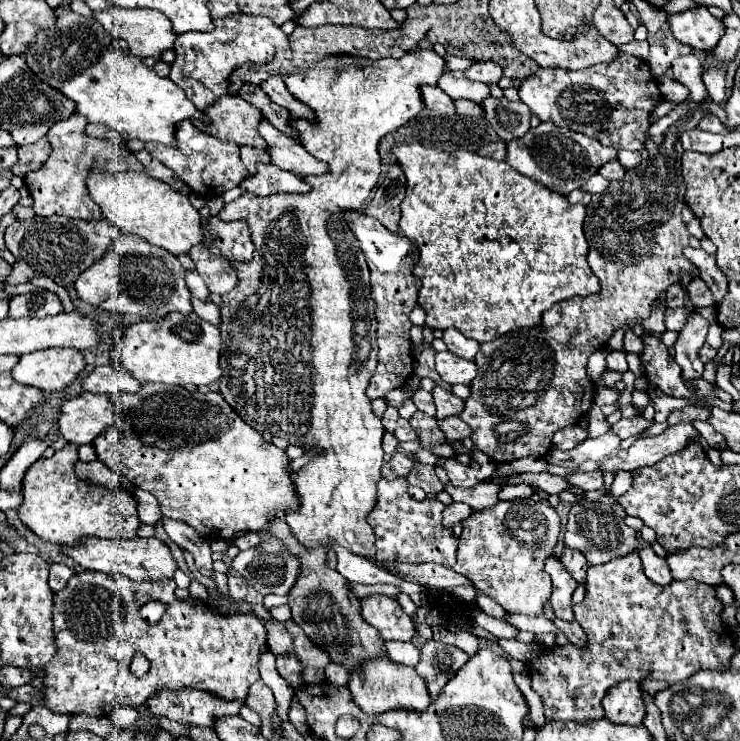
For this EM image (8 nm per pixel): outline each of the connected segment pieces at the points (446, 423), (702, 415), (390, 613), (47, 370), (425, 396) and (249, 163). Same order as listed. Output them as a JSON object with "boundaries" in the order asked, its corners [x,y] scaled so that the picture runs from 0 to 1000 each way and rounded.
{"boundaries":[[[[619,561],[592,567],[592,575],[595,575],[595,580],[600,583],[600,588],[605,594],[627,594],[627,591],[632,591],[638,586],[635,575],[630,570],[622,570]]],[[[930,548],[924,553],[914,553],[905,559],[903,572],[914,572],[914,570],[938,570],[938,567],[957,567],[957,556],[954,548]]],[[[495,804],[486,807],[486,829],[492,839],[505,845],[519,864],[551,866],[559,858],[559,842],[541,815],[527,804]]],[[[51,472],[27,480],[16,497],[16,510],[54,526],[84,526],[116,494],[108,472]]],[[[562,526],[559,534],[557,534],[562,551],[578,561],[589,561],[589,551],[586,551],[586,540],[584,540],[584,532],[576,529],[576,526]]],[[[327,197],[327,200],[324,200],[324,205],[327,205],[327,208],[324,208],[324,213],[327,213],[327,219],[332,221],[332,227],[335,227],[335,232],[338,232],[338,235],[343,235],[346,220],[364,220],[366,217],[359,202],[346,202],[346,200],[341,200],[341,197]]]]}

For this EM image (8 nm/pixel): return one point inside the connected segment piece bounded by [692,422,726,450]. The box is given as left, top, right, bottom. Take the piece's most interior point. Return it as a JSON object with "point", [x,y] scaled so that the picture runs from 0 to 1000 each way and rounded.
{"point":[965,592]}

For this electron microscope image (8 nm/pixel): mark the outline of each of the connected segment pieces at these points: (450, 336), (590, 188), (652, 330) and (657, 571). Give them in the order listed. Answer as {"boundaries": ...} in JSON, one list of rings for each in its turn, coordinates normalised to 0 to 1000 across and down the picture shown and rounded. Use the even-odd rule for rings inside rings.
{"boundaries":[[[[616,443],[600,445],[597,459],[600,459],[600,464],[605,467],[608,475],[614,475],[616,480],[630,483],[630,486],[641,486],[643,475],[649,472],[649,464],[646,464],[646,462],[641,462],[641,459],[630,456],[630,453],[624,453]]],[[[803,235],[803,238],[797,238],[797,240],[792,243],[792,248],[786,251],[786,256],[797,259],[797,262],[808,262],[808,259],[816,259],[819,254],[822,254],[822,243],[819,243],[816,238],[811,238],[811,235]]],[[[892,408],[889,413],[881,413],[881,424],[878,429],[873,429],[868,435],[868,443],[870,443],[870,453],[878,453],[878,451],[895,451],[900,443],[897,443],[897,432],[895,432],[895,421],[900,418],[900,408]]],[[[878,737],[862,742],[862,750],[865,750],[865,756],[868,756],[868,769],[870,769],[870,775],[873,775],[881,785],[886,785],[886,788],[892,788],[892,791],[903,791],[903,788],[908,785],[908,775],[905,775],[905,769],[903,769],[900,756],[892,753],[892,750],[886,750]]]]}

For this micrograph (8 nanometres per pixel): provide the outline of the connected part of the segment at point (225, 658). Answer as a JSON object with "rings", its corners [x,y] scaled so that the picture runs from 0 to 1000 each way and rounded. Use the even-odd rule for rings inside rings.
{"rings":[[[114,769],[114,772],[105,772],[100,775],[95,783],[92,783],[92,791],[89,796],[81,796],[81,802],[73,802],[73,821],[70,821],[70,837],[73,837],[73,861],[76,861],[76,888],[70,888],[70,893],[59,901],[59,928],[57,928],[57,937],[59,937],[59,953],[78,961],[78,964],[122,964],[122,966],[149,966],[159,953],[178,953],[178,955],[186,955],[192,953],[200,939],[205,939],[208,934],[219,931],[219,928],[227,928],[227,931],[243,931],[243,928],[268,928],[268,931],[276,931],[276,934],[284,934],[286,939],[297,942],[297,945],[332,945],[335,939],[335,928],[351,918],[351,910],[349,910],[349,885],[351,880],[359,874],[359,848],[357,842],[343,831],[343,829],[311,829],[311,831],[295,831],[286,826],[286,821],[273,812],[273,810],[262,810],[262,807],[254,807],[254,810],[241,810],[238,802],[238,785],[235,783],[227,783],[227,785],[178,785],[176,780],[165,780],[162,775],[130,775],[130,772],[122,772],[122,769]],[[203,810],[211,810],[211,812],[219,812],[224,815],[224,826],[222,831],[211,839],[211,842],[200,842],[192,831],[189,831],[189,821],[203,812]],[[184,880],[192,880],[200,893],[203,893],[203,907],[189,918],[184,912],[176,910],[176,891]]]}

